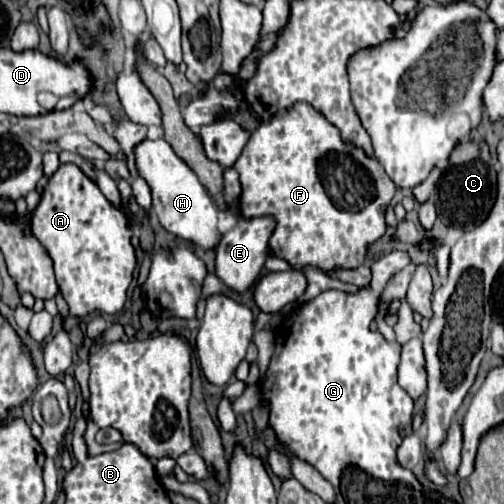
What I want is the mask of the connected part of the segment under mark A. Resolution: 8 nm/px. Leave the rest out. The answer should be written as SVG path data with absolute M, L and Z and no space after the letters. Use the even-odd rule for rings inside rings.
M62 164L48 180L40 204L32 214L32 234L48 250L54 262L56 282L70 306L72 316L84 318L96 310L116 314L124 308L136 256L130 244L132 230L128 228L126 216L126 202L132 196L132 190L126 180L120 180L118 188L124 204L122 208L112 208L112 204L104 200L100 188L96 188L96 184L88 180L80 168L74 164Z

